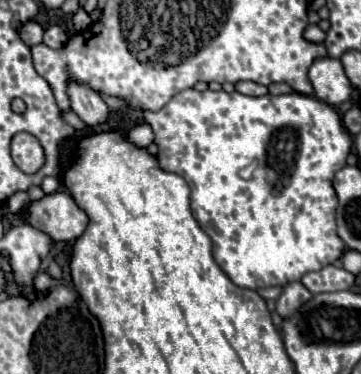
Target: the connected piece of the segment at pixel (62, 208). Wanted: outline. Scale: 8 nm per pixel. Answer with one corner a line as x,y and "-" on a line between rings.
59,189
29,205
27,223
45,231
53,241
73,243
87,229
89,217
65,189

